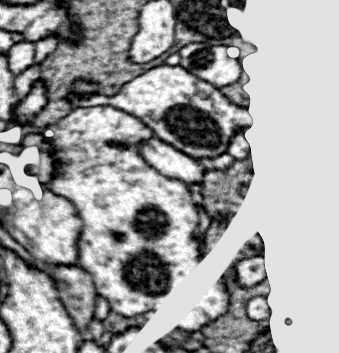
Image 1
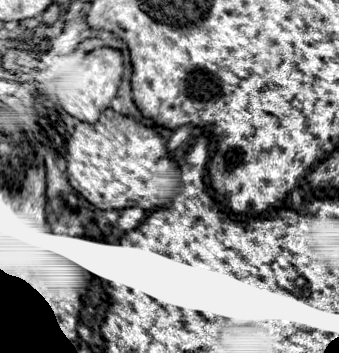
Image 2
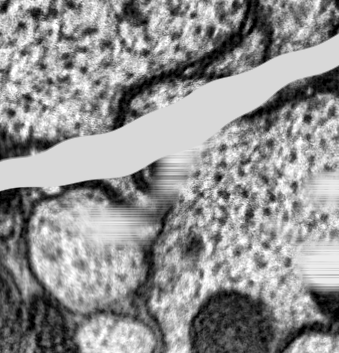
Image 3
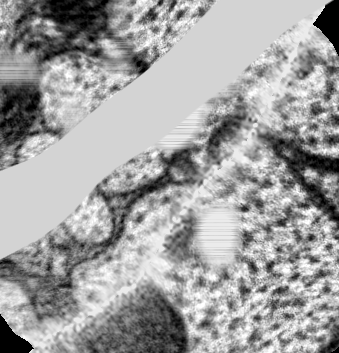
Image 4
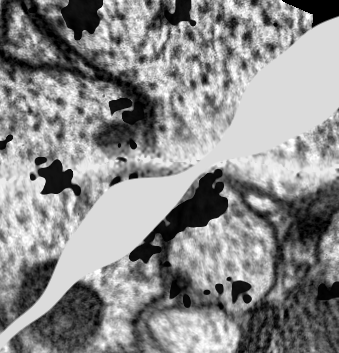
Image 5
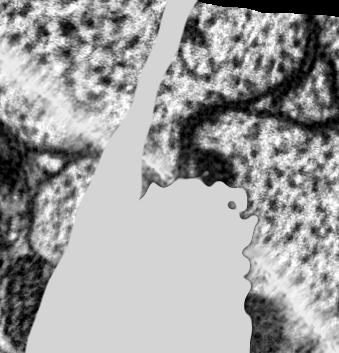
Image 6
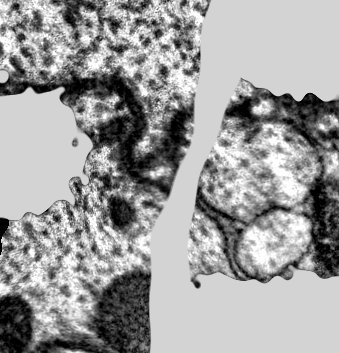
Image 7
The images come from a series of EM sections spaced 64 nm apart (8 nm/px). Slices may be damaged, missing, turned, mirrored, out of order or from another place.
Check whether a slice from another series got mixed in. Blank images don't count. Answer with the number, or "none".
1

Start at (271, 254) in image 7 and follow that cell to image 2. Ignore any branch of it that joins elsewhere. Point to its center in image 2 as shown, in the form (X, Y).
(80, 93)

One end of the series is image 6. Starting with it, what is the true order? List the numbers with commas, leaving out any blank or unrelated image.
6, 5, 3, 7, 2, 4

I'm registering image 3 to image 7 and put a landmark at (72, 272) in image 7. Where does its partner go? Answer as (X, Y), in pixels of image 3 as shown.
(268, 267)

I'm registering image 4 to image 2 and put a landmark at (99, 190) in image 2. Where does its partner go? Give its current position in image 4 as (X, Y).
(72, 68)

